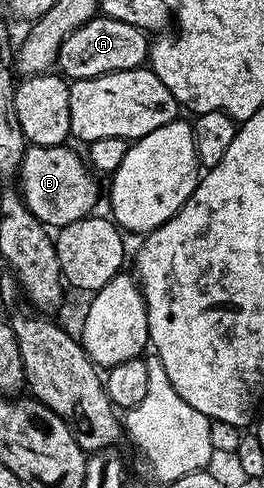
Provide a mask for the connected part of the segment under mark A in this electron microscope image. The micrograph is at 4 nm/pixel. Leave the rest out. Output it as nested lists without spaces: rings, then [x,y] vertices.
[[[94,17],[69,33],[59,47],[57,67],[68,80],[92,79],[114,71],[142,67],[149,59],[149,39],[125,21]]]

